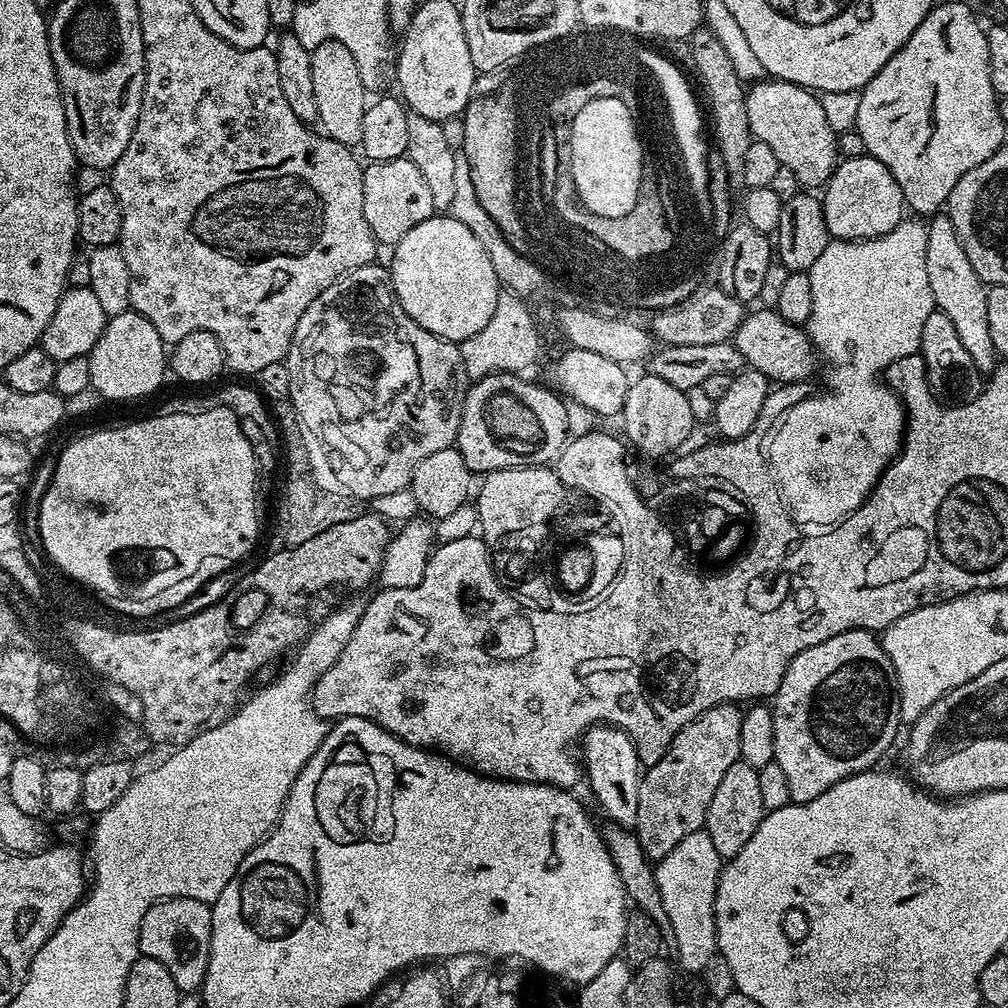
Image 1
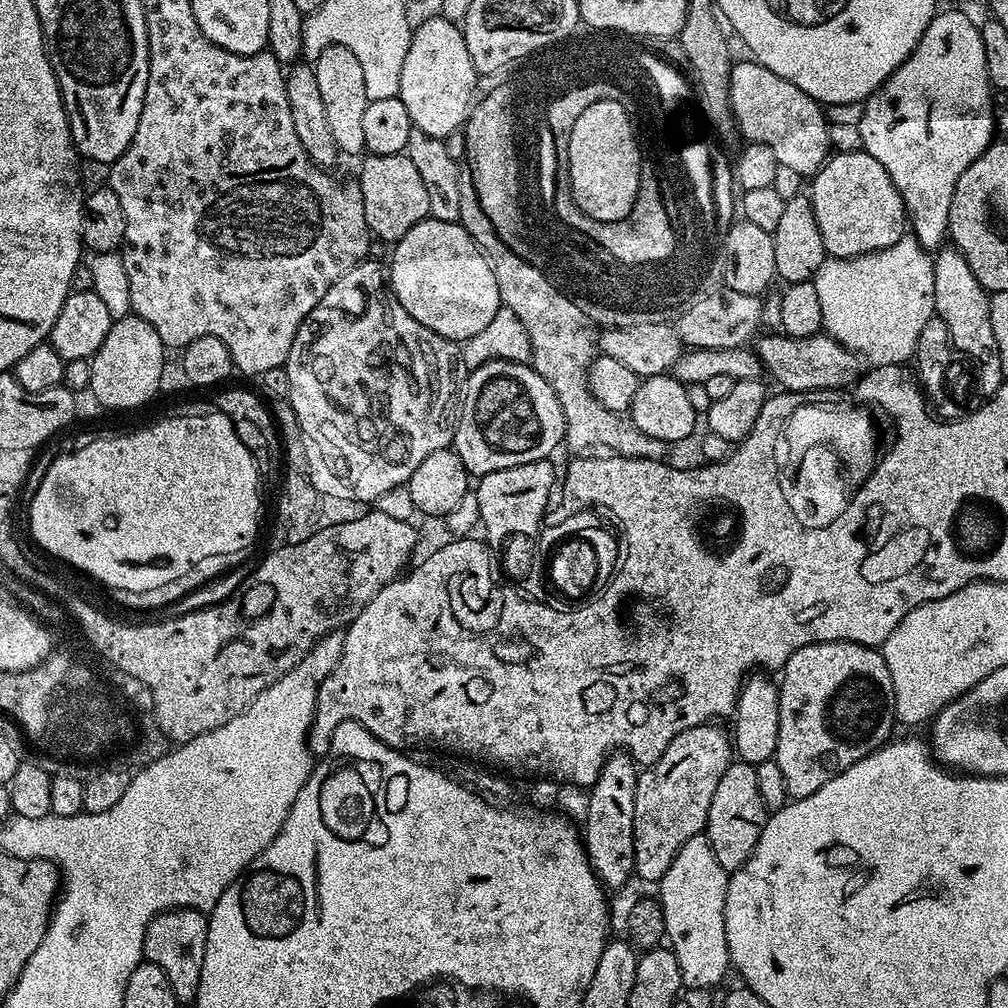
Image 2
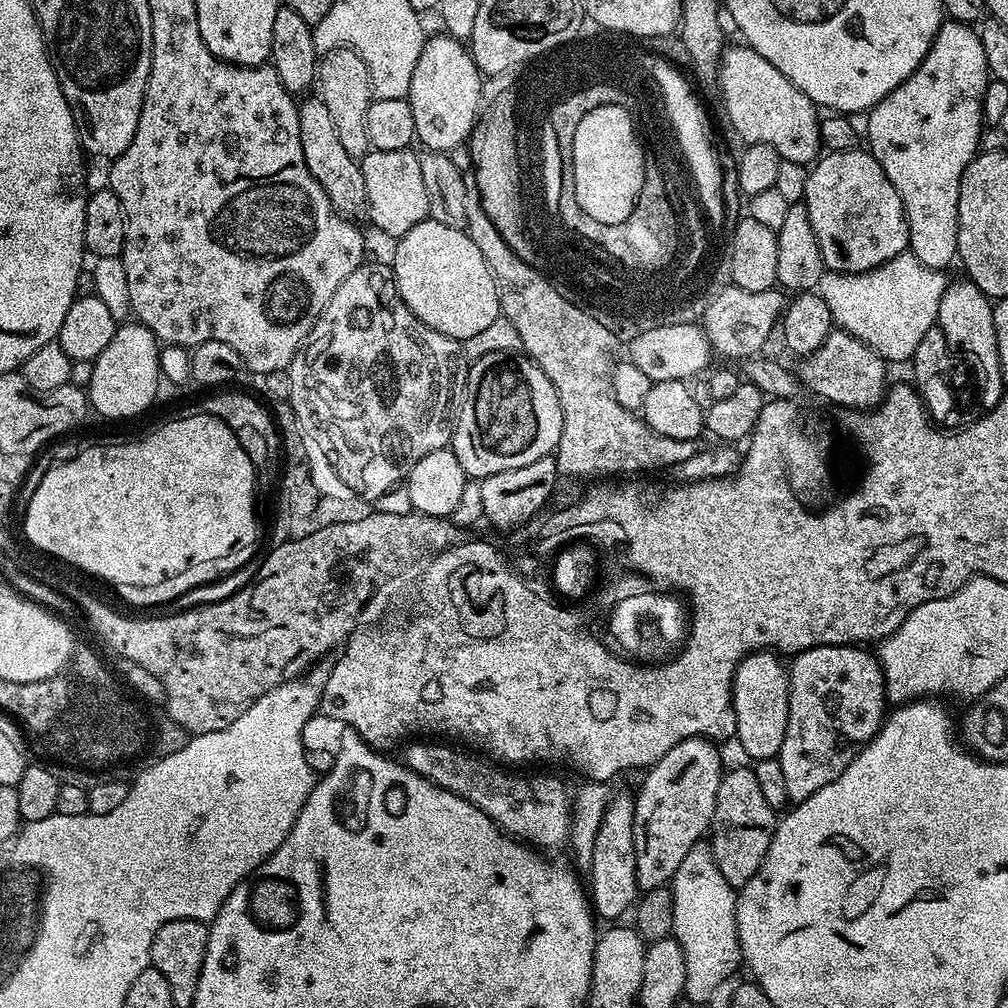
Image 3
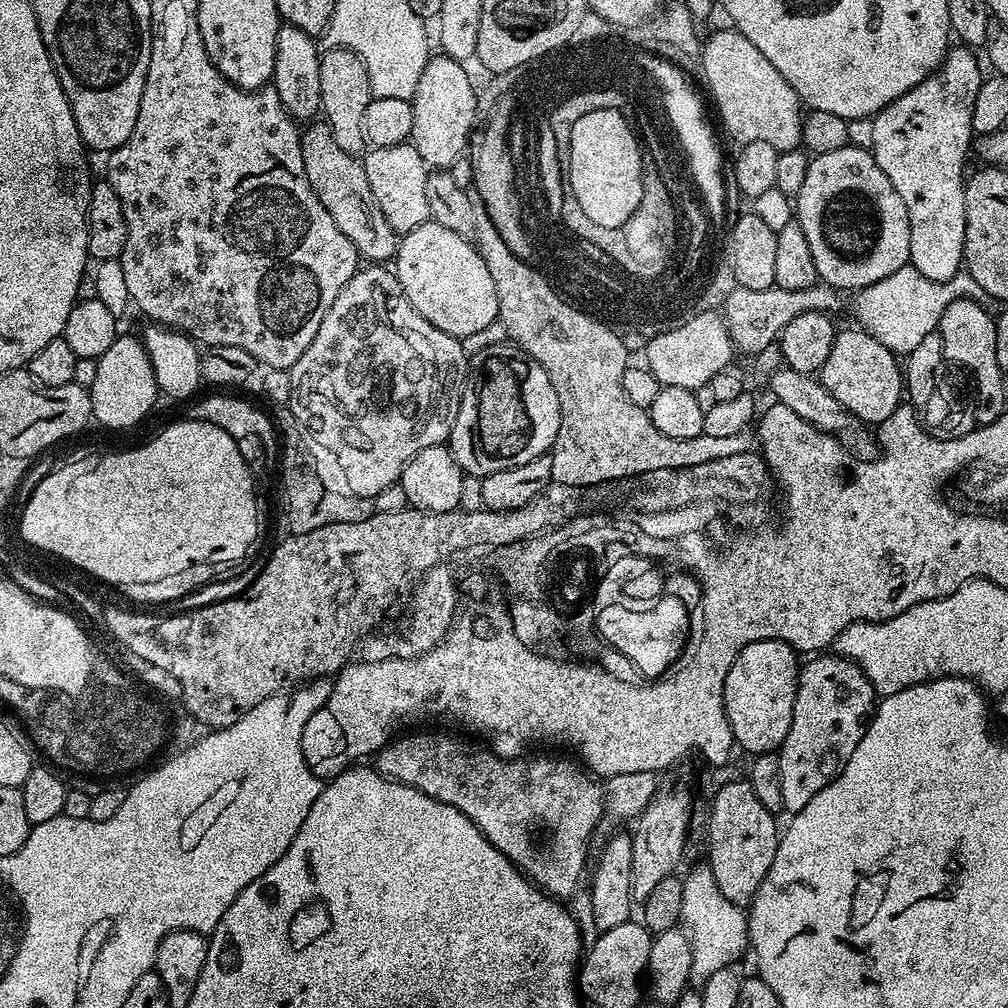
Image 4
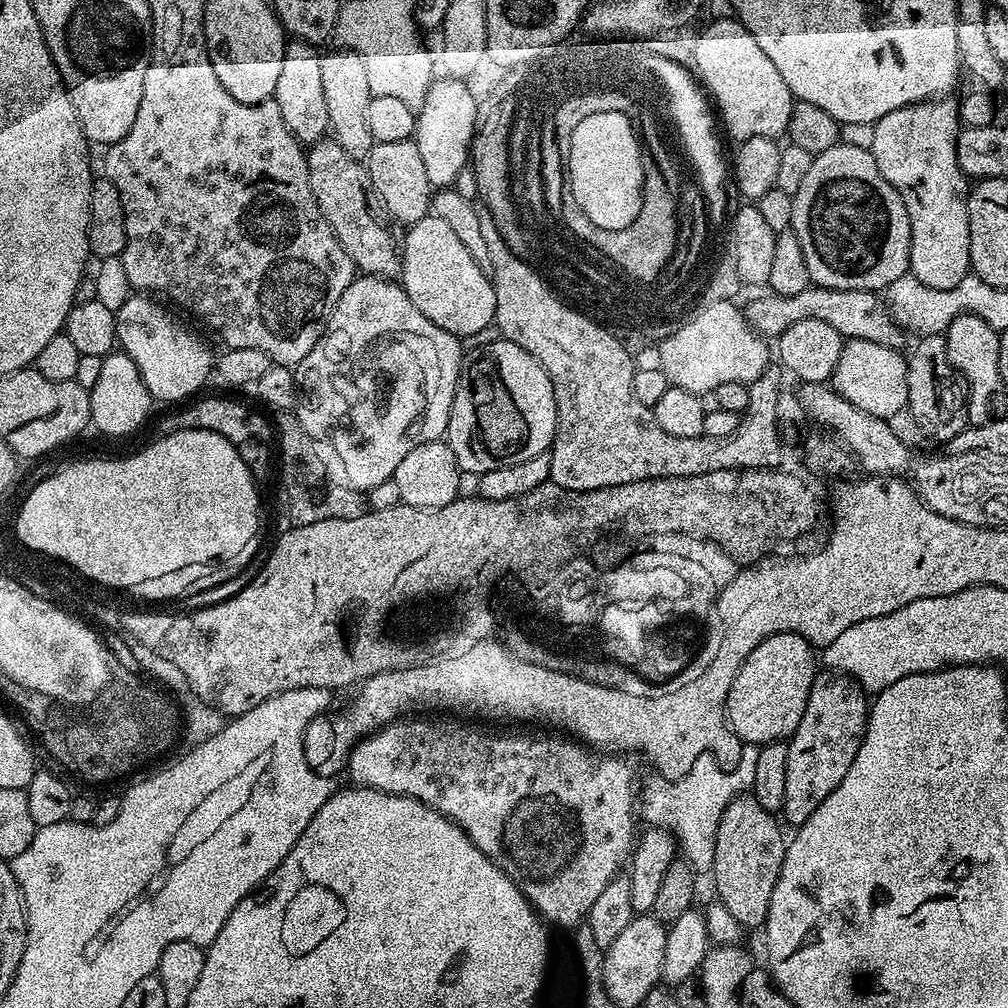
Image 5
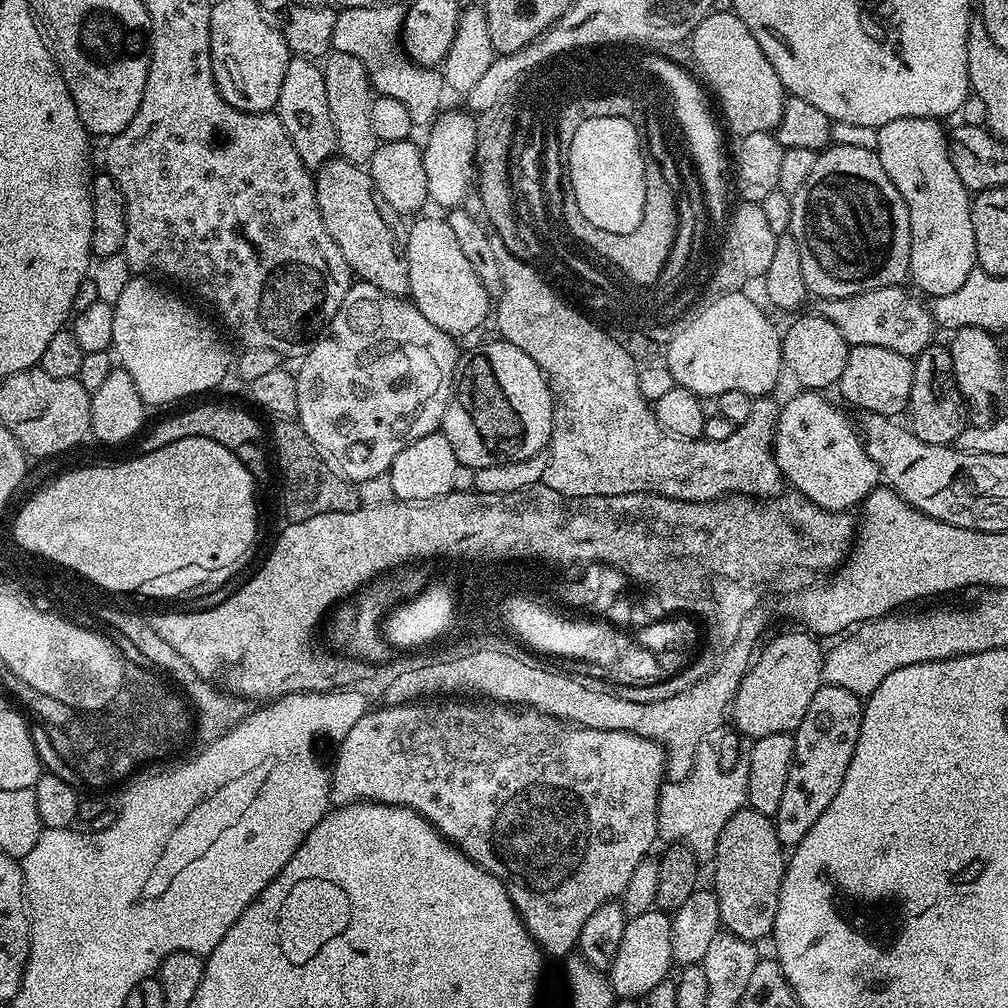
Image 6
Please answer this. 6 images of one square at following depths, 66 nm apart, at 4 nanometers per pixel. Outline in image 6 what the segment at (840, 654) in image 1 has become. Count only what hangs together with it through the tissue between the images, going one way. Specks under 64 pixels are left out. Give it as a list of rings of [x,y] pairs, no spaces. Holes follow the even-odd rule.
[[[821,683],[818,694],[814,694],[810,702],[810,710],[806,710],[806,718],[802,718],[794,733],[796,753],[782,803],[774,817],[781,845],[795,846],[802,842],[802,838],[810,834],[810,826],[822,818],[822,810],[834,802],[834,794],[838,794],[838,786],[842,786],[842,778],[846,778],[850,758],[854,758],[854,746],[858,742],[863,717],[861,697],[850,690],[842,690],[842,686]]]

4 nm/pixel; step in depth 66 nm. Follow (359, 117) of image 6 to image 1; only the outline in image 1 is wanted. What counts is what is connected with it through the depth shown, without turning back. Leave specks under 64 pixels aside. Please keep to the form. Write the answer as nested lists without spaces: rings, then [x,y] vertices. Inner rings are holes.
[[[322,42],[312,54],[312,70],[314,72],[314,99],[318,102],[318,114],[320,115],[318,124],[327,135],[333,140],[342,142],[349,146],[359,145],[362,138],[362,118],[366,107],[366,89],[362,82],[362,74],[358,74],[358,62],[354,62],[354,54],[342,46],[342,42]]]

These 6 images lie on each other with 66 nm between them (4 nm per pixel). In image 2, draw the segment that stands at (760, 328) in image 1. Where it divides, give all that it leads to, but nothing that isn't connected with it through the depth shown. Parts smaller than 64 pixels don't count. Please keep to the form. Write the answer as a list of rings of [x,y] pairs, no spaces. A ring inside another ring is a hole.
[[[783,334],[763,336],[755,341],[754,351],[764,363],[765,373],[769,377],[772,375],[780,383],[777,385],[781,389],[805,394],[828,392],[831,388],[844,388],[847,384],[848,387],[855,385],[862,375],[861,357],[839,344],[833,336],[827,334],[806,338],[794,338]]]

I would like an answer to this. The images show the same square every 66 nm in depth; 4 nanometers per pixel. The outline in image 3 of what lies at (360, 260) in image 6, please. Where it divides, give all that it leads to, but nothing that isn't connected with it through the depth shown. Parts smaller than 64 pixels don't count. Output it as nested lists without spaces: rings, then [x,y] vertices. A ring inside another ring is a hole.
[[[308,94],[299,101],[298,134],[302,142],[302,158],[306,158],[310,174],[320,183],[322,190],[326,190],[337,212],[349,218],[363,217],[368,211],[368,203],[366,182],[362,182],[362,170],[357,157],[346,154],[342,141],[338,139],[338,129],[334,126],[330,110],[326,110],[326,102],[322,102],[319,95]]]

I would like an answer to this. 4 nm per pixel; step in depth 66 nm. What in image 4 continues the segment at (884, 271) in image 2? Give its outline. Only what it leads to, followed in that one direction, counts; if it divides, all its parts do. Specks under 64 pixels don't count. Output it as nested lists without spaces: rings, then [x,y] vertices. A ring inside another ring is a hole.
[[[914,267],[894,270],[882,282],[874,282],[872,286],[866,286],[855,293],[856,296],[856,320],[855,323],[864,331],[869,332],[882,346],[897,354],[907,354],[926,338],[926,334],[937,331],[940,326],[942,313],[950,302],[963,300],[983,301],[985,299],[982,286],[970,278],[966,270],[954,274],[954,278],[942,282],[933,282],[926,278]]]

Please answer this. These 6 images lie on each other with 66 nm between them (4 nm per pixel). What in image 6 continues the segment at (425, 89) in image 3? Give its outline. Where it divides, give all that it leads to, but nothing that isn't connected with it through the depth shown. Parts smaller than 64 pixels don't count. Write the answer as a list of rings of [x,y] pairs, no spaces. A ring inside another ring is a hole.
[[[441,111],[427,129],[428,141],[422,144],[428,198],[443,210],[461,207],[474,184],[477,121],[467,111],[464,112]]]

